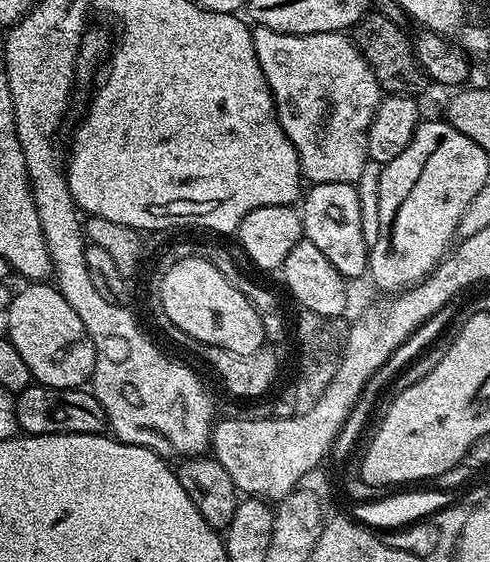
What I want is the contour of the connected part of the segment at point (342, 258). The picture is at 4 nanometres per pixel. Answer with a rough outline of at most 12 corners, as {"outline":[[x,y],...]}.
{"outline":[[353,182],[300,202],[305,241],[347,280],[370,269]]}

